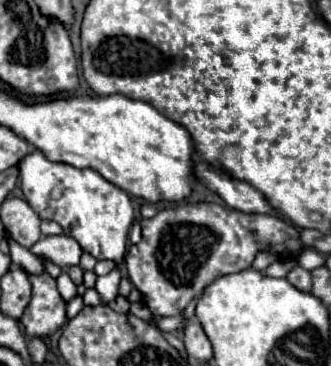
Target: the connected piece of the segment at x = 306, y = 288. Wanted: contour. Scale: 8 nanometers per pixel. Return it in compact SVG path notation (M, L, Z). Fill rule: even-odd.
M294 266L294 268L288 272L286 278L288 278L298 290L302 290L302 292L310 292L312 276L310 276L308 270L304 270L304 268L300 268L300 266Z

